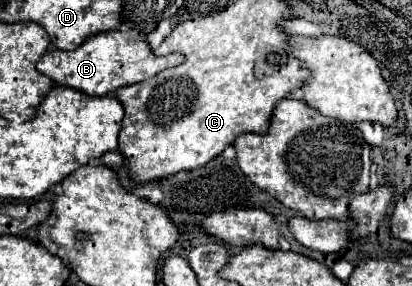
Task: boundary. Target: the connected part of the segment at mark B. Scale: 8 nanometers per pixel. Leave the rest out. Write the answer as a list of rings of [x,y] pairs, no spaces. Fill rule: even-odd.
[[[107,31],[89,37],[75,51],[45,51],[35,67],[39,69],[39,73],[47,75],[53,83],[61,87],[71,87],[91,97],[101,97],[113,93],[119,87],[145,81],[159,71],[175,67],[179,63],[183,63],[183,55],[179,53],[155,57],[145,43],[145,35],[139,35],[135,31]]]

